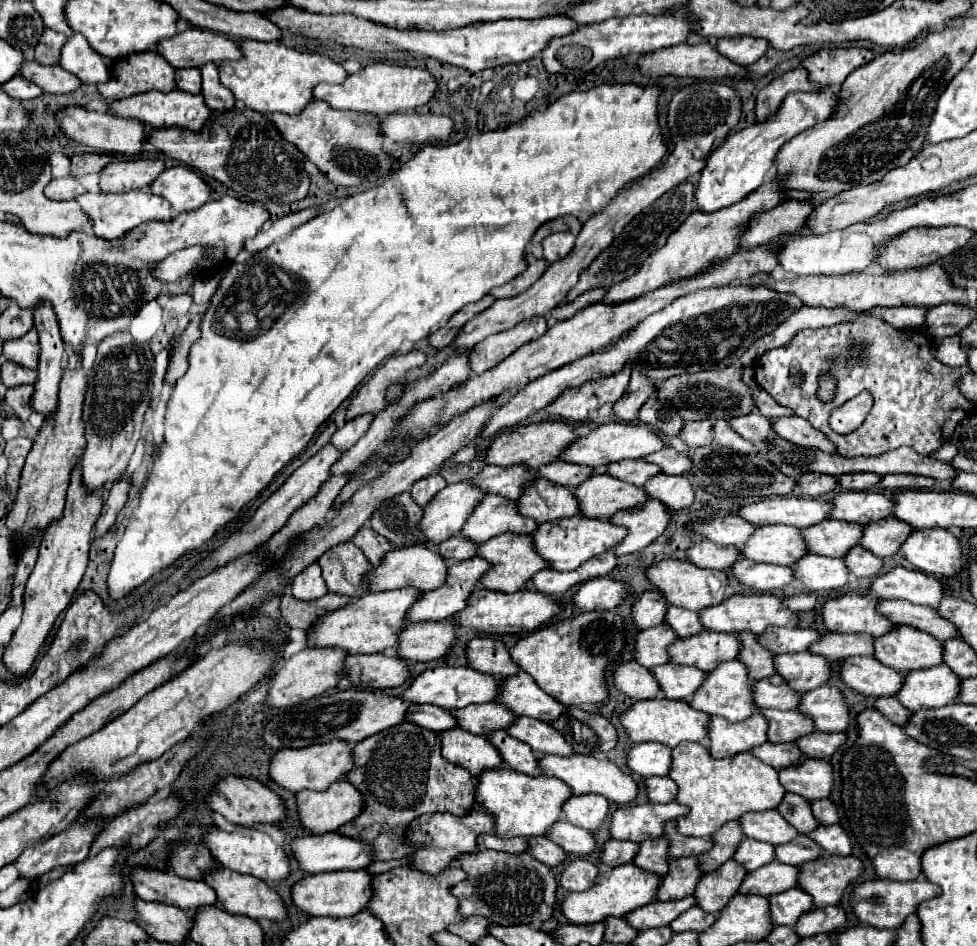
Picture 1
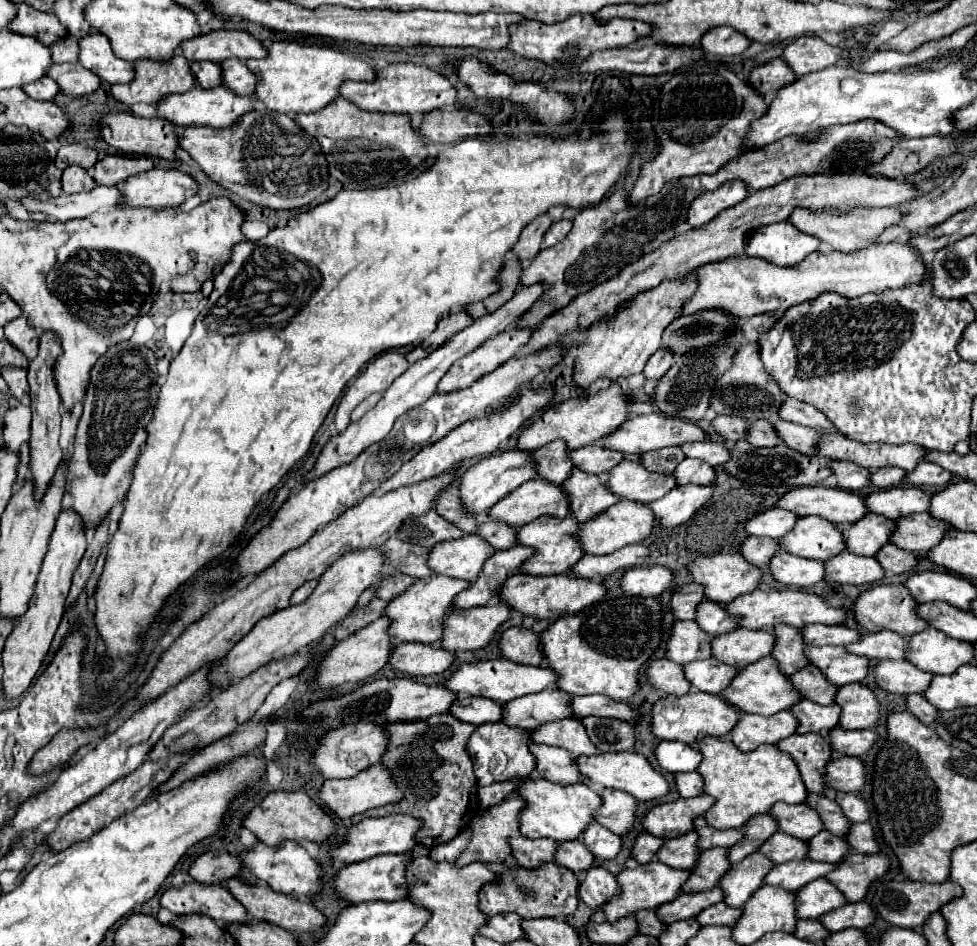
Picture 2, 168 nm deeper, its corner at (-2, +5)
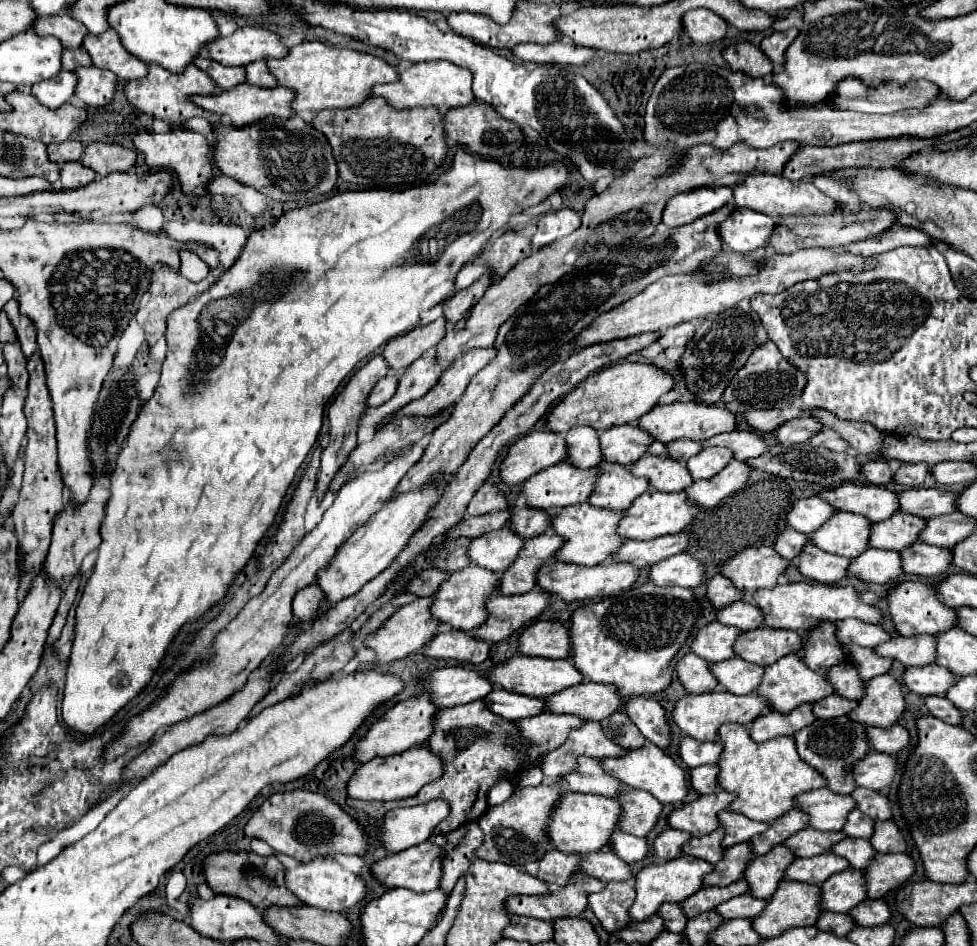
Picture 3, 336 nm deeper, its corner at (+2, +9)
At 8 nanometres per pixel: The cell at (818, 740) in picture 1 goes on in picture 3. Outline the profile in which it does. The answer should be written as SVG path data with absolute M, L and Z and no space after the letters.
M893 725L893 727L869 727L867 735L871 735L871 745L875 751L881 753L899 753L903 749L911 747L911 735L903 725Z

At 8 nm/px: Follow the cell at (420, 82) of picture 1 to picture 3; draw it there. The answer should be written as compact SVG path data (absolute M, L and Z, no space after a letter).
M431 61L431 63L417 63L409 69L401 71L399 81L379 85L375 87L375 95L387 99L393 107L399 109L413 109L413 107L439 107L439 109L453 109L453 107L463 107L475 101L473 89L473 73L469 69L457 67L447 61Z

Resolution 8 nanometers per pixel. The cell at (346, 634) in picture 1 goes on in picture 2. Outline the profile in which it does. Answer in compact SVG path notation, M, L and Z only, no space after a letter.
M427 577L427 579L417 579L413 585L409 585L403 593L399 593L397 597L393 597L385 611L383 617L387 617L391 621L387 633L393 641L401 643L423 643L423 645L431 645L441 637L441 617L451 609L451 599L463 591L469 583L461 581L461 579L451 579L451 577Z

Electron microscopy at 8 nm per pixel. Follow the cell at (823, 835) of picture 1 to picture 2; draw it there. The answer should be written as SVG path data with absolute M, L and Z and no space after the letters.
M853 823L845 835L849 849L855 853L879 853L879 845L873 835L871 823Z

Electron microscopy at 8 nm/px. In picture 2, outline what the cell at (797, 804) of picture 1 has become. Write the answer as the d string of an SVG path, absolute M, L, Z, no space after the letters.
M807 793L805 805L809 805L811 809L815 809L823 821L825 831L843 837L847 833L849 821L845 819L845 815L839 811L839 807L833 803L833 799L825 797L825 795L815 795L815 793Z

